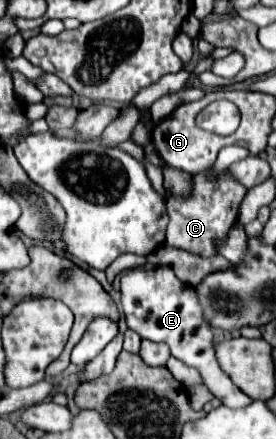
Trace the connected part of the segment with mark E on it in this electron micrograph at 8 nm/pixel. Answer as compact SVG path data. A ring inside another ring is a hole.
M169 266L135 268L135 270L123 272L121 274L121 308L125 314L125 322L131 330L135 330L141 338L147 338L151 342L165 342L171 350L171 356L195 368L201 374L201 380L209 388L209 392L215 398L219 398L225 406L243 408L253 402L221 370L215 356L213 326L205 318L201 302L195 290L191 290L189 284L179 280Z

